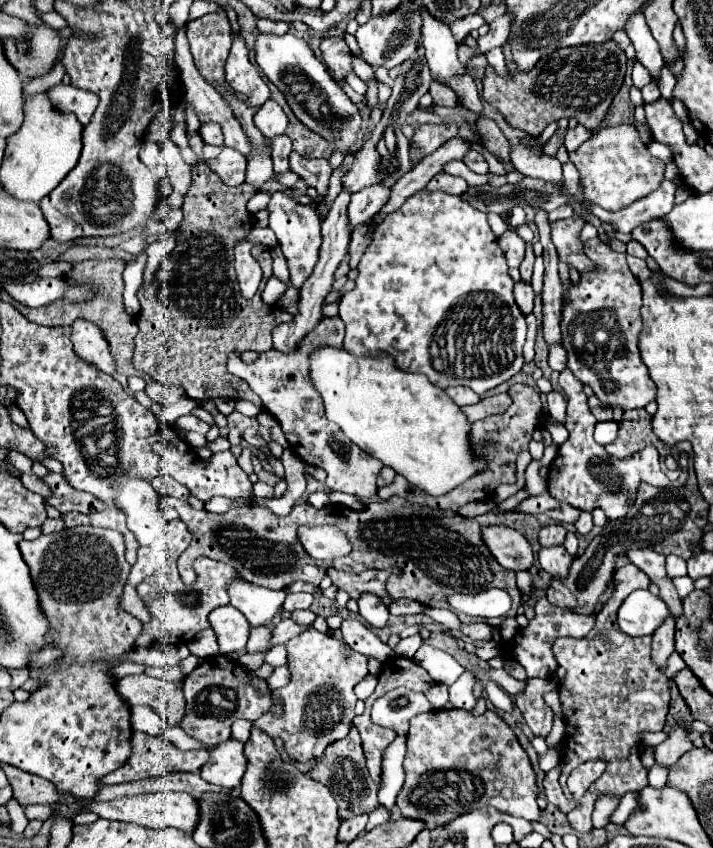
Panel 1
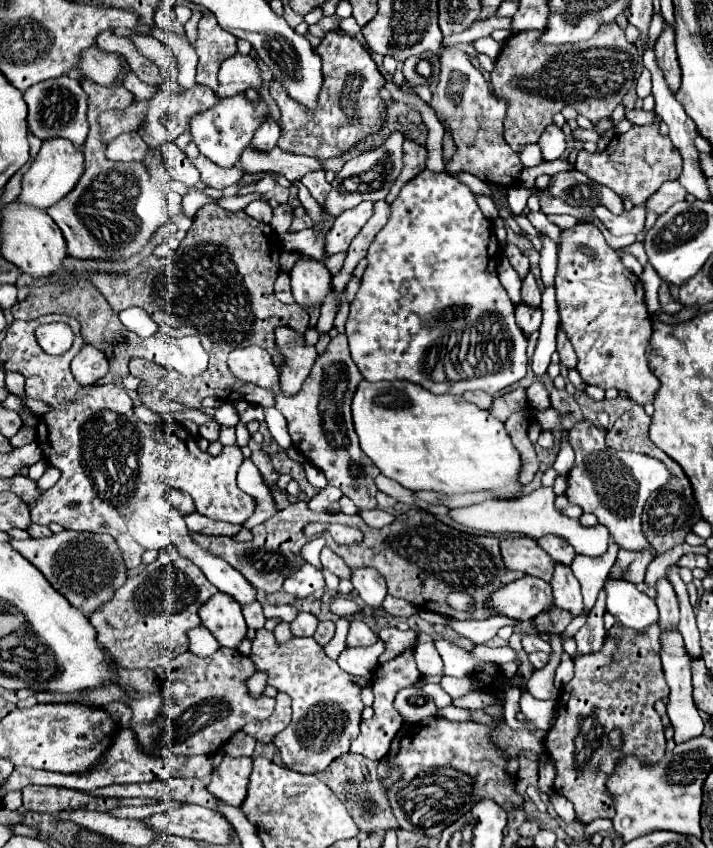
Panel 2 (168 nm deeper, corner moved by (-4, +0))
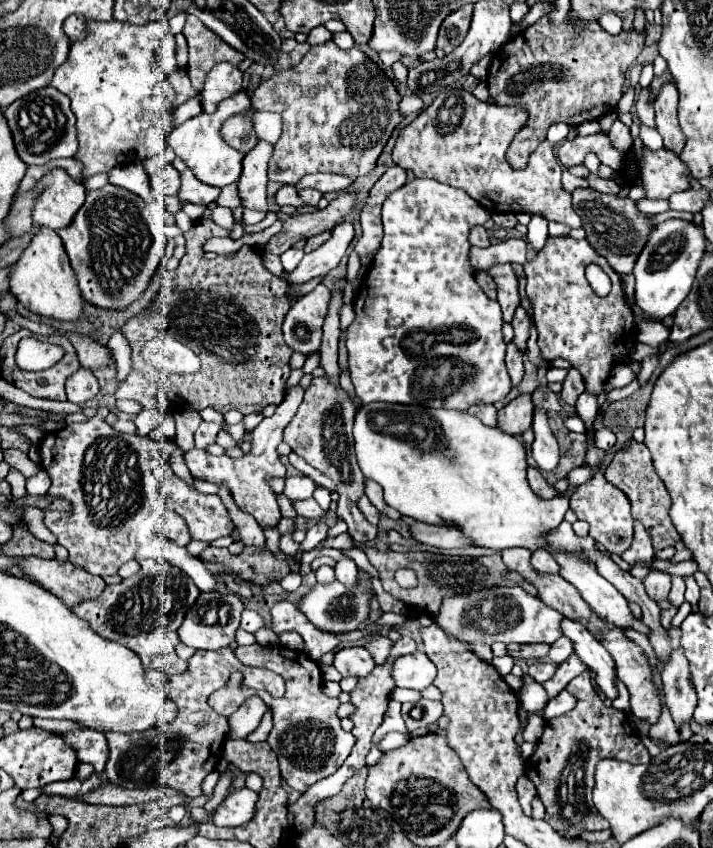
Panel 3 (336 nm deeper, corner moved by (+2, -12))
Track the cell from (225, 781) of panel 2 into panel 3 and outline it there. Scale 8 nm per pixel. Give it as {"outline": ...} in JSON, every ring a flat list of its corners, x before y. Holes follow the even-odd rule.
{"outline":[[249,788,237,790,237,792,229,794,219,804,219,808,215,810,211,822,215,826,227,826,227,828,235,828,235,826,247,824,255,816,257,800,259,800,257,792,251,792]]}

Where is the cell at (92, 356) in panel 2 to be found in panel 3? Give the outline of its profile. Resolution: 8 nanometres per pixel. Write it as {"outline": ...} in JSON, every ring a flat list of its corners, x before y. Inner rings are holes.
{"outline":[[79,368,67,380,65,388,67,388,67,400,73,404,83,404,83,402,95,398,95,394,99,392,99,384,97,384,93,372,87,368]]}

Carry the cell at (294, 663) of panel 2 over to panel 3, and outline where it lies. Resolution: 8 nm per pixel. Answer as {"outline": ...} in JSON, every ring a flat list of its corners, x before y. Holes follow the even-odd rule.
{"outline":[[261,644,237,646,235,656,243,666,269,668,275,674,283,676,283,680,287,684,285,696,273,698,267,692,241,688,243,676,241,676,241,672,233,672,227,686,223,686,221,690,217,690,209,696,209,706,223,716,231,716,247,698,259,696,269,706,269,710,273,714,273,730,269,732,267,742,269,742,271,750,277,754,283,780,293,790,305,792,311,784,319,782,321,778,331,776,349,756,349,752,355,744,355,738,351,732,343,732,343,728,339,724,339,718,337,718,339,700,323,694,323,690,321,690,323,680,321,680,319,666,307,654,295,652,295,650,289,650,283,646,261,646]]}

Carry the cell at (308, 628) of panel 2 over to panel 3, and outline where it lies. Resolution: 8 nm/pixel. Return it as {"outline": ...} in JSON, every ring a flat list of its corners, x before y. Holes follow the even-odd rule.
{"outline":[[283,632,279,636,281,640,281,646,285,648,291,648,291,650,303,650,303,638,297,634,297,632]]}

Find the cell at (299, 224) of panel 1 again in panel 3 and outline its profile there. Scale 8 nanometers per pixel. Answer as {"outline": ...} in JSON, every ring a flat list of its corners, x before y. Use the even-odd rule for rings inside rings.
{"outline":[[319,284,315,290,291,304,283,322,283,338,293,352,299,352,307,358,319,350,329,300,329,288]]}

